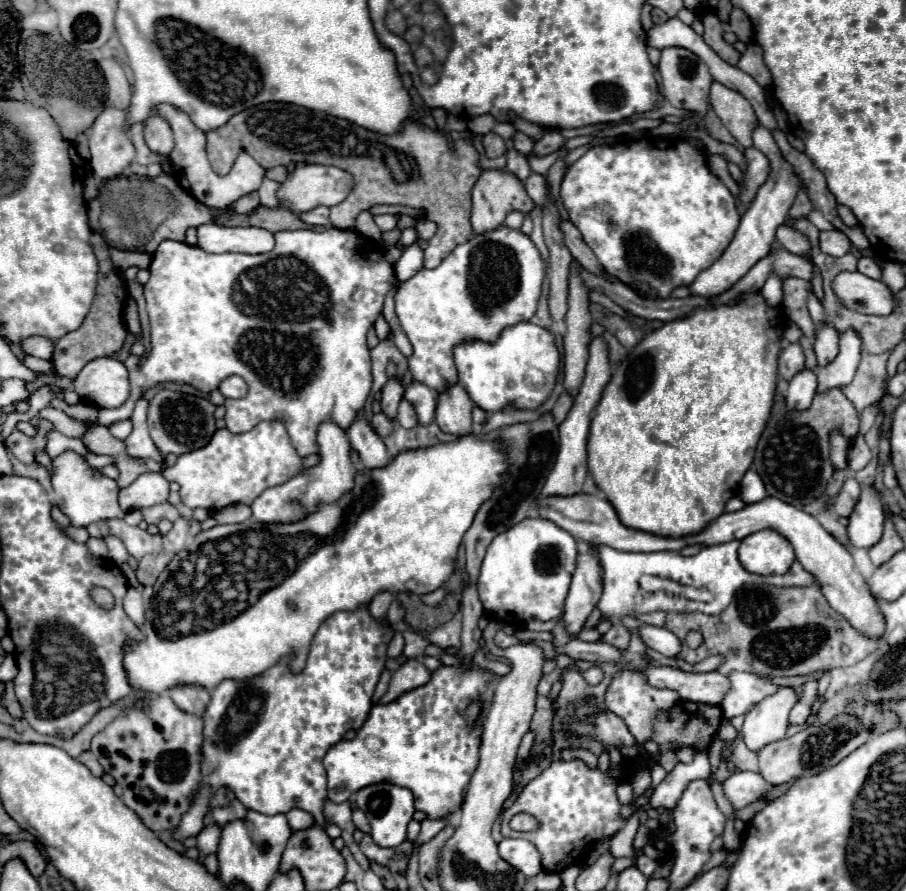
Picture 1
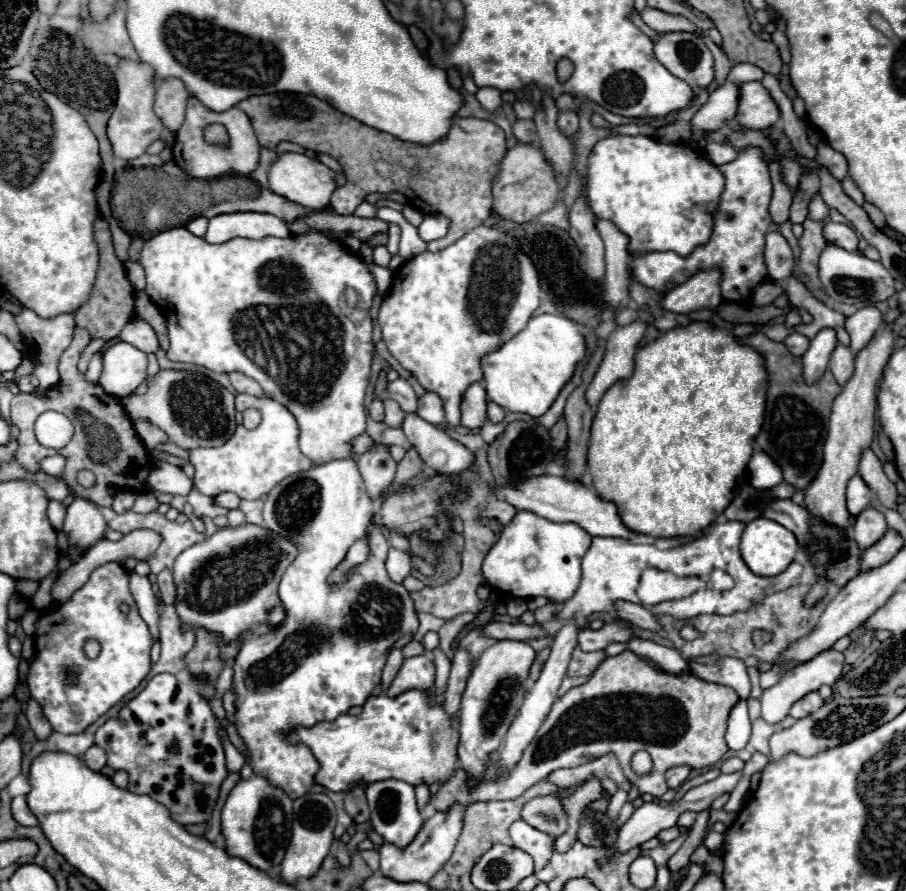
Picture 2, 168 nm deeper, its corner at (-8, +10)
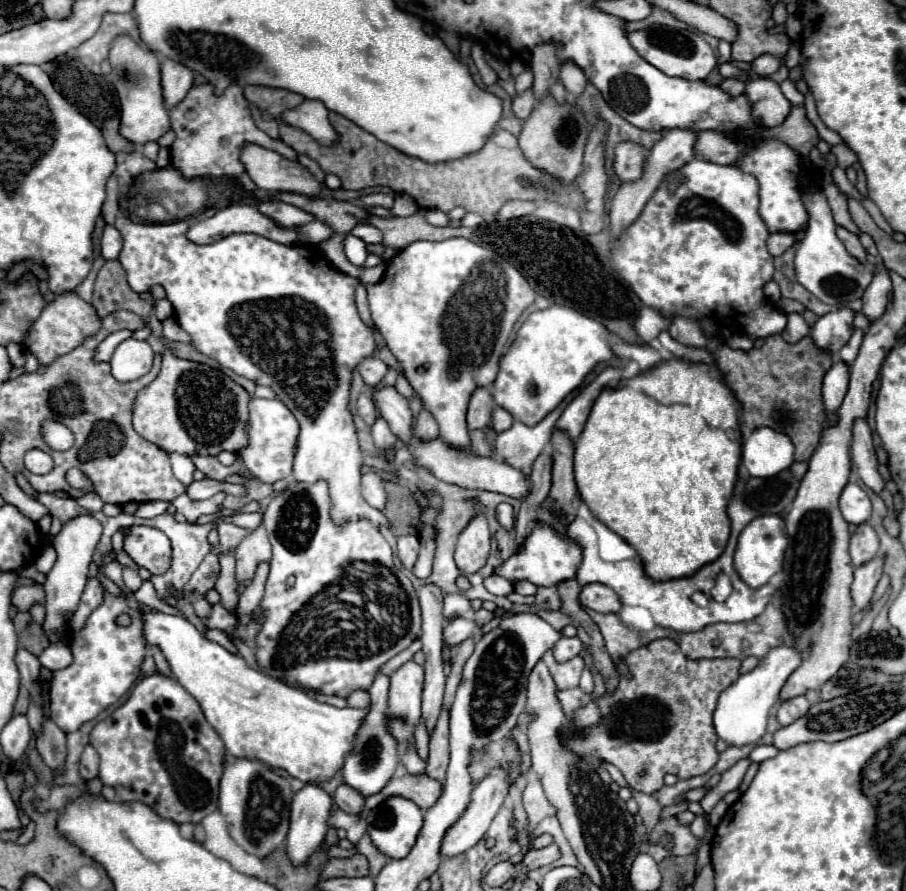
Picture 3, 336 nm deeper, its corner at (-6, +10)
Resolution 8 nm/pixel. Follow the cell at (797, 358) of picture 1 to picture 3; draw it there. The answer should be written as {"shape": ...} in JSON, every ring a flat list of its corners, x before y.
{"shape":[[788,314,788,324,782,332,782,338,790,344,796,344,798,340,802,340,806,334,808,334,808,324,806,320,802,318,802,314]]}

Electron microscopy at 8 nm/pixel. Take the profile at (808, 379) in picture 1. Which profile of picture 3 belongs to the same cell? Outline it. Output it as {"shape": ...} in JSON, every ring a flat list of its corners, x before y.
{"shape":[[838,308,834,312,828,312,818,318,818,322,812,328,812,338,818,348,836,354,852,334,852,320,854,320,854,310,850,308]]}

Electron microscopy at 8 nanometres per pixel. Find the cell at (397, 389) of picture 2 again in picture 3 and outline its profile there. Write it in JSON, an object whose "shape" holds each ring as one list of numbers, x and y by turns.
{"shape":[[368,356,368,358,364,358,364,360,356,366,356,370,360,372,360,376,364,378,364,382,366,382,368,386,376,386,376,384,380,384,382,378,386,376,388,366,386,366,380,358]]}

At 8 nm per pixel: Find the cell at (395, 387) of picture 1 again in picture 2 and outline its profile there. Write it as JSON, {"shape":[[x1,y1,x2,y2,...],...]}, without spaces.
{"shape":[[386,398,386,400,384,400,384,406,386,406,386,418,384,418,384,422,386,422,388,426,394,426,394,428,402,426,404,410,400,410,400,404,398,404,396,400]]}

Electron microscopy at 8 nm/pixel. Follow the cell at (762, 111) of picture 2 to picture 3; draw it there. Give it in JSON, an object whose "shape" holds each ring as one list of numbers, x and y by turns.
{"shape":[[754,78,746,84,746,96,754,104,754,116,762,120,764,126,780,126,792,104,784,98,780,86,770,78]]}

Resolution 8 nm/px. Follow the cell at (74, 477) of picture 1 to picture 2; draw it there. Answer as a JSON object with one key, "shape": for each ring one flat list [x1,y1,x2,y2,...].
{"shape":[[76,496,68,506,68,516,64,522,64,532,70,538,70,544,76,548,90,548,104,538,106,520,100,508,88,500]]}

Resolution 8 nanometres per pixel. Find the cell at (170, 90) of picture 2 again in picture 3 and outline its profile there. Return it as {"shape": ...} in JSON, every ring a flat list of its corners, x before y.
{"shape":[[172,58,162,60,162,88,164,88,164,102,168,108,182,102,192,84,194,84,192,70,186,70,186,66,174,62]]}

